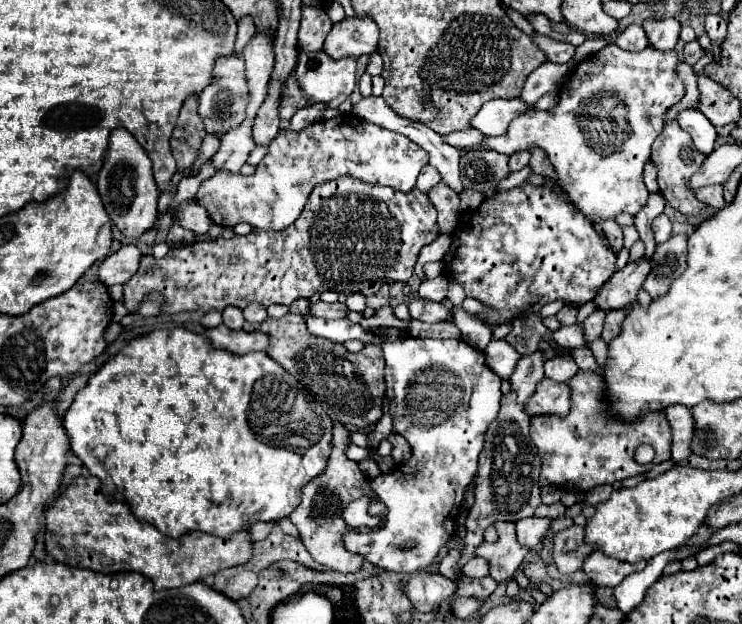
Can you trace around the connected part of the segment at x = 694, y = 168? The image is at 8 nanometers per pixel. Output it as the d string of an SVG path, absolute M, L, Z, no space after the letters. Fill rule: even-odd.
M677 119L669 121L667 127L663 129L663 133L655 139L653 143L653 153L651 153L651 161L659 167L659 187L661 187L661 195L665 197L665 201L677 209L683 215L703 215L707 213L707 205L703 205L701 201L697 201L695 193L689 191L689 175L697 173L701 163L703 163L703 155L699 155L699 151L693 147L693 141L689 137L687 131L683 131L677 123Z

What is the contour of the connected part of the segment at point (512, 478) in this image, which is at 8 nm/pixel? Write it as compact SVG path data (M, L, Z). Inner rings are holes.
M543 351L525 355L517 361L517 367L509 379L511 391L501 399L501 411L497 415L497 425L485 435L485 447L479 459L479 471L475 477L475 503L465 519L467 535L463 557L473 557L475 547L483 541L483 531L495 521L519 521L531 517L539 507L539 469L541 457L537 447L533 447L529 437L529 415L523 411L523 403L533 395L535 385L543 379Z

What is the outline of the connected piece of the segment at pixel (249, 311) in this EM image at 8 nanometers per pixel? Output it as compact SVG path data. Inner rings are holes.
M251 303L249 307L245 307L245 309L243 309L243 315L245 315L245 319L247 319L249 323L253 323L253 325L259 325L261 321L267 319L267 311L265 311L265 307L261 307L259 303Z

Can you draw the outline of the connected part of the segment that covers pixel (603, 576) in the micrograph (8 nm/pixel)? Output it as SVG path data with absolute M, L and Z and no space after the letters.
M593 551L589 553L589 557L585 557L583 561L583 571L587 573L587 577L601 587L617 587L627 575L643 571L645 569L645 561L639 563L623 563L617 559L611 559L607 555L603 555L601 551Z

